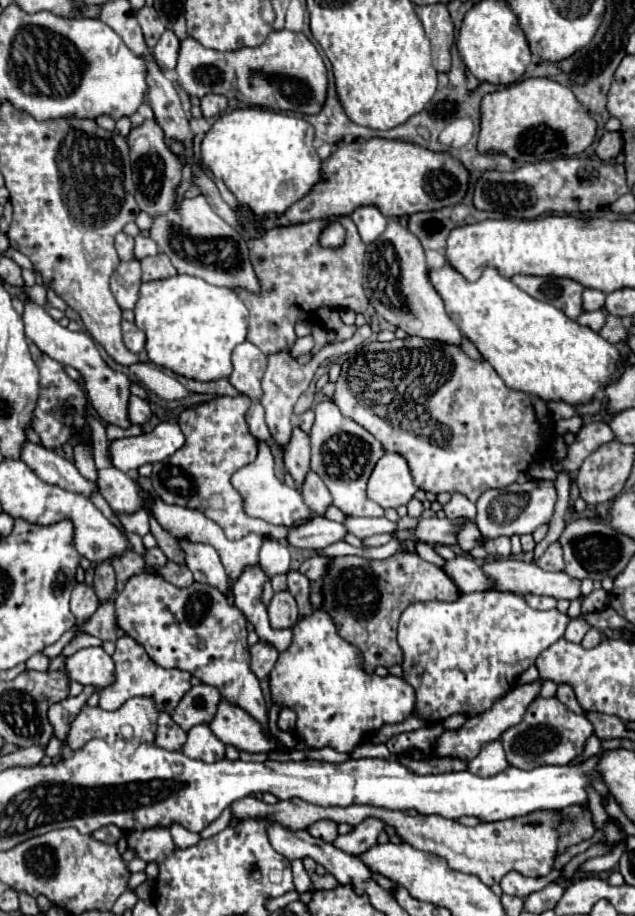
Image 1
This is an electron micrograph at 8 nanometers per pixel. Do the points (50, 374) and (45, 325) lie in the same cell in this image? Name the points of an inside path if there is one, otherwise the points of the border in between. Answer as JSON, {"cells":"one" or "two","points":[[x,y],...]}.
{"cells":"two","points":[[28,341],[36,344],[45,354],[48,354],[53,360],[57,360],[57,362],[64,366]]}

